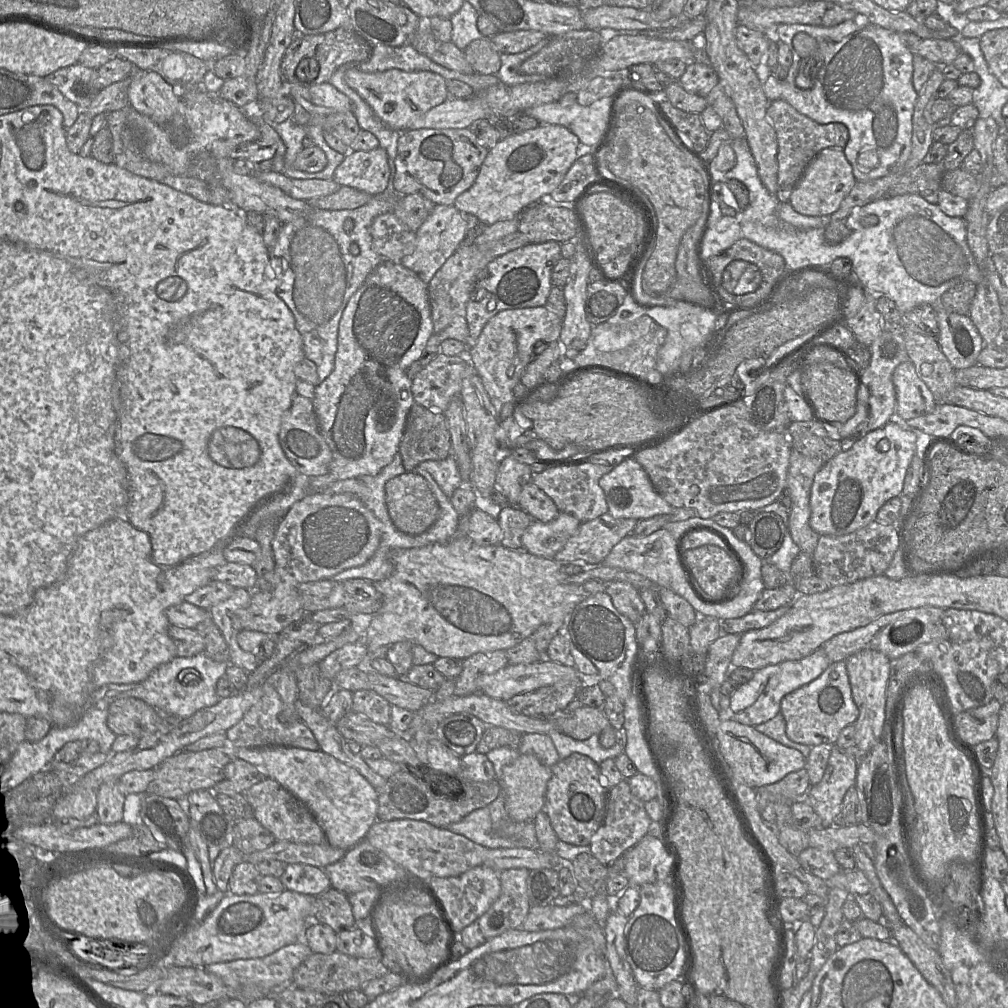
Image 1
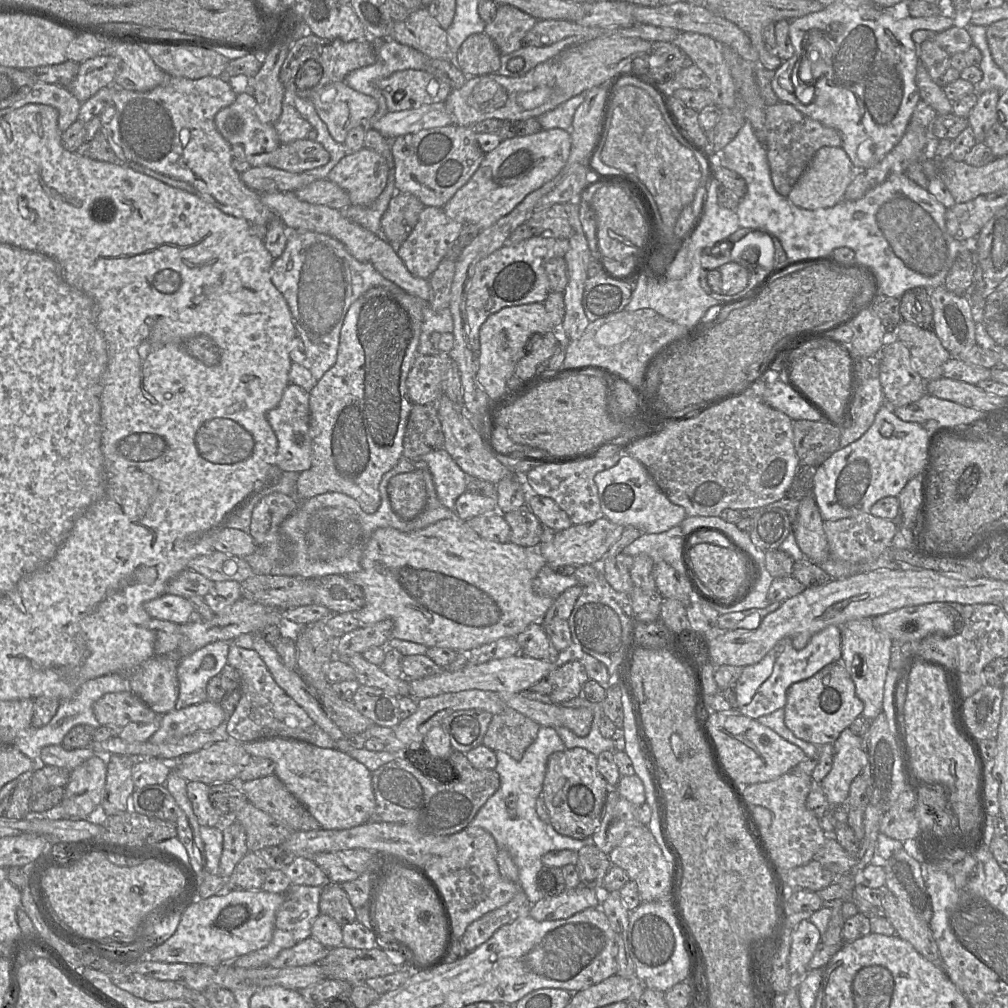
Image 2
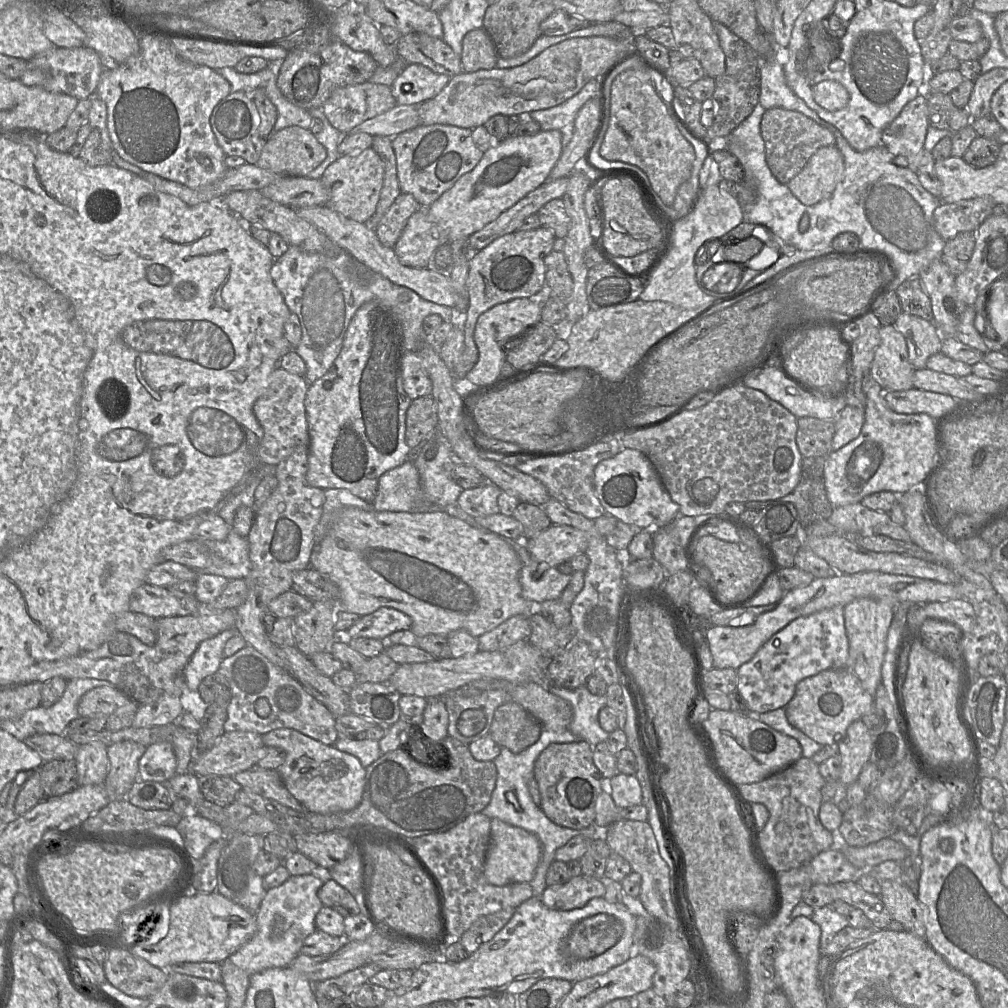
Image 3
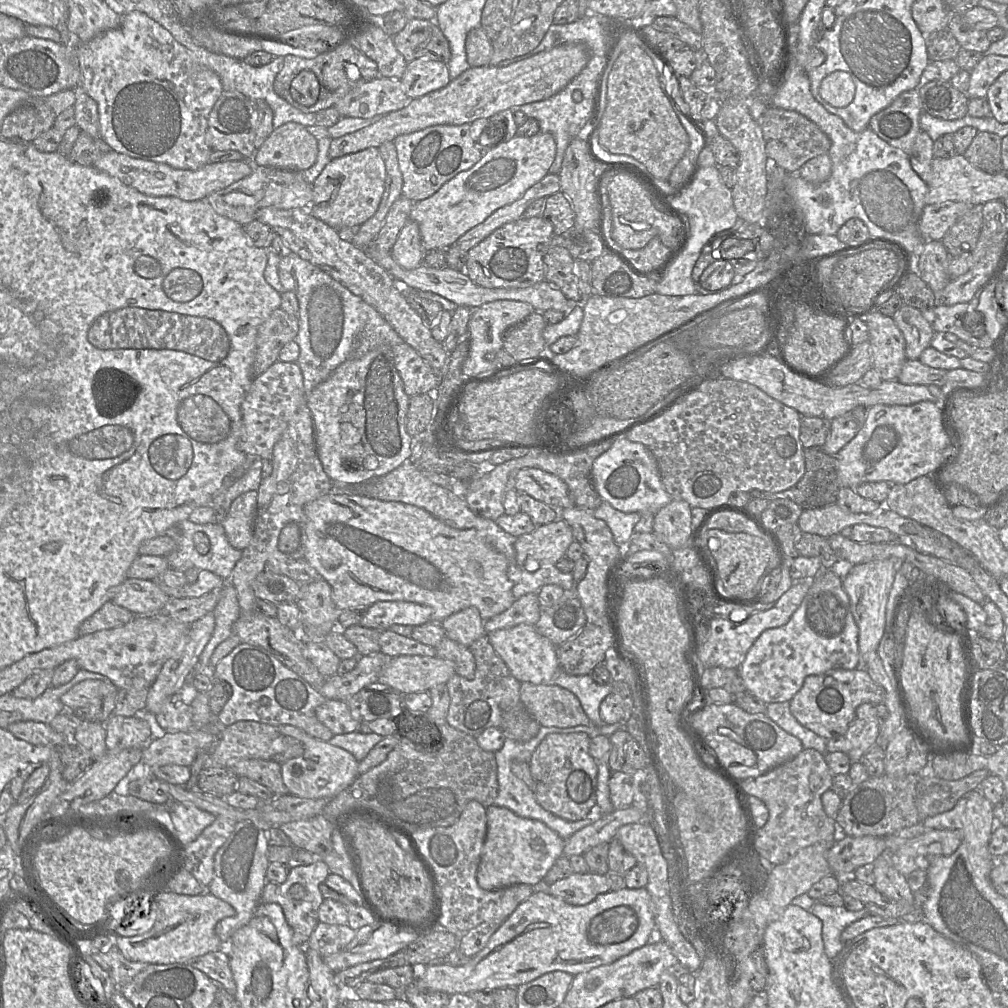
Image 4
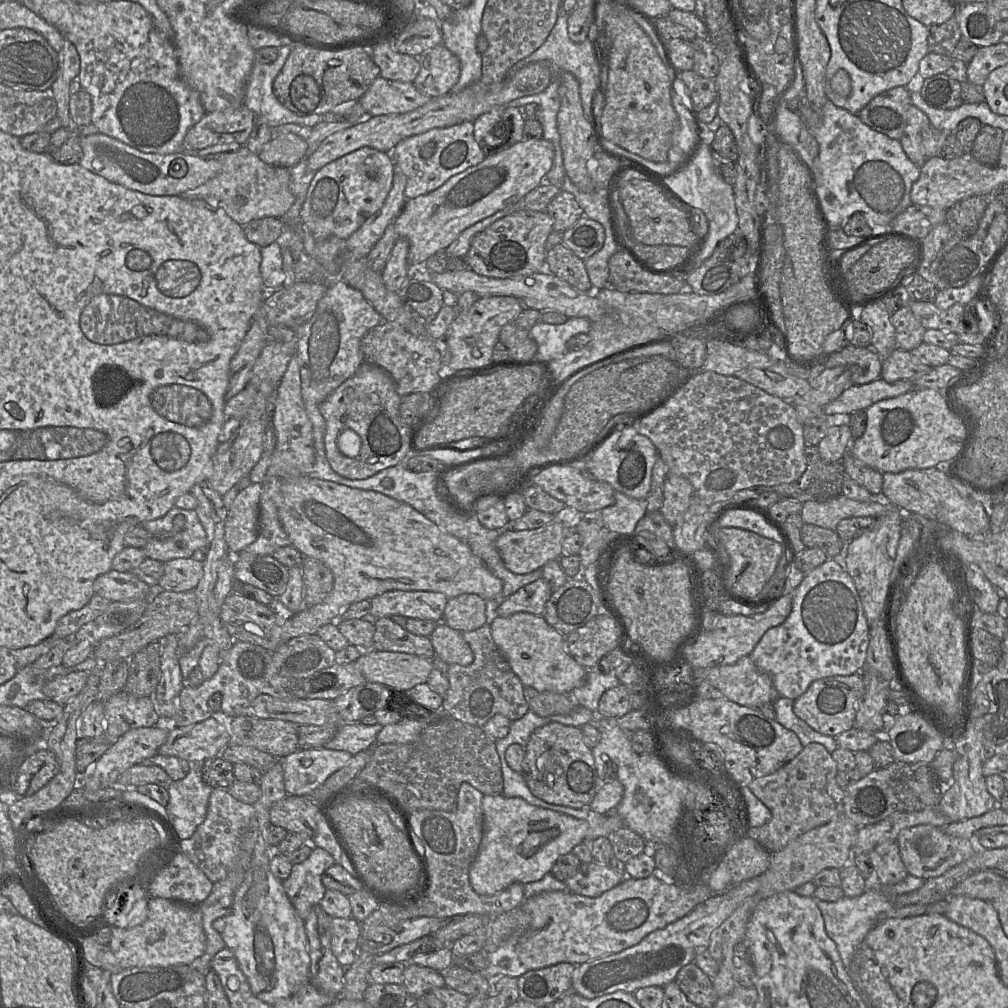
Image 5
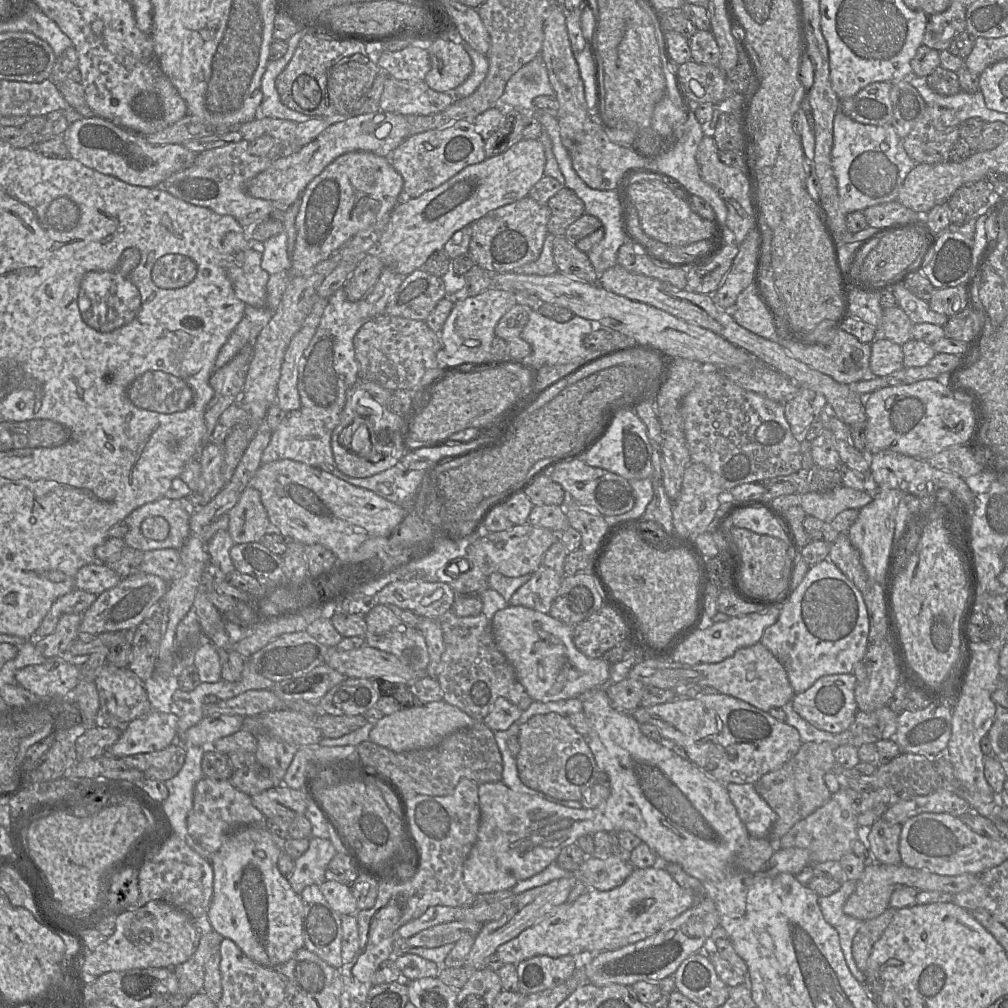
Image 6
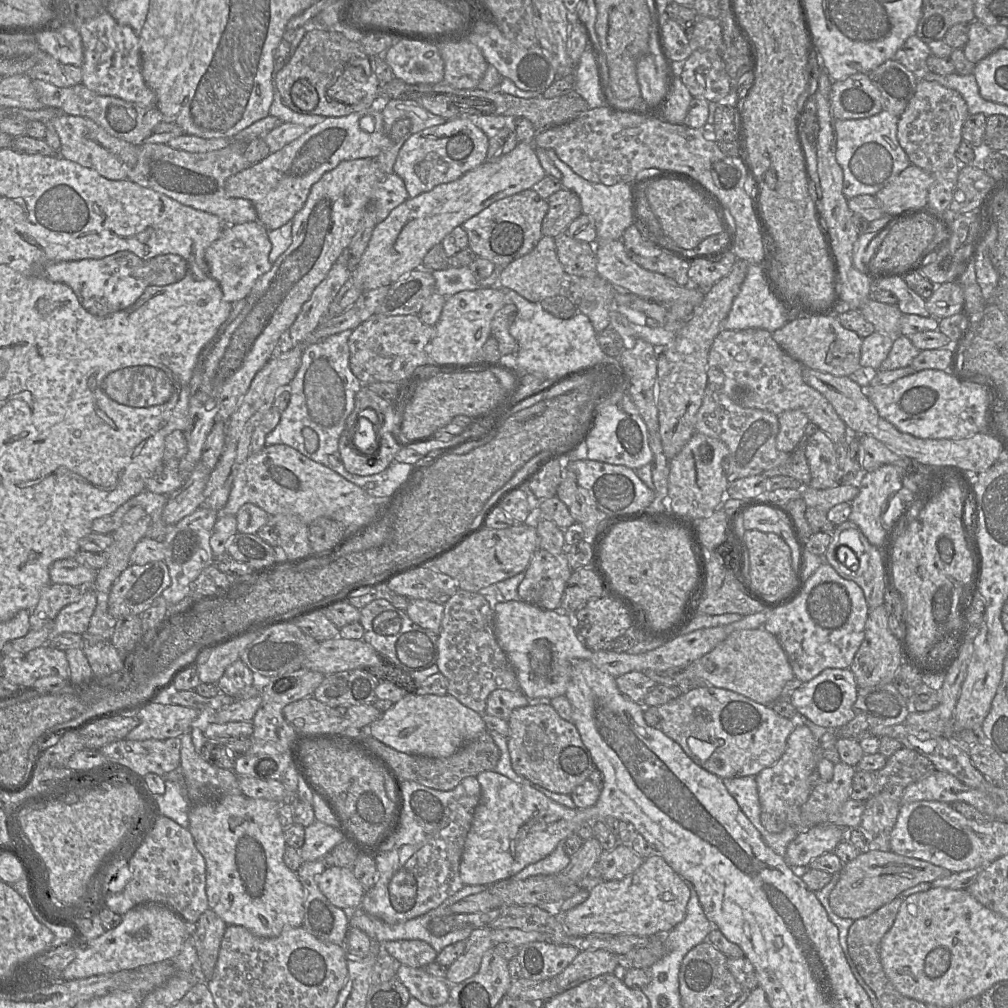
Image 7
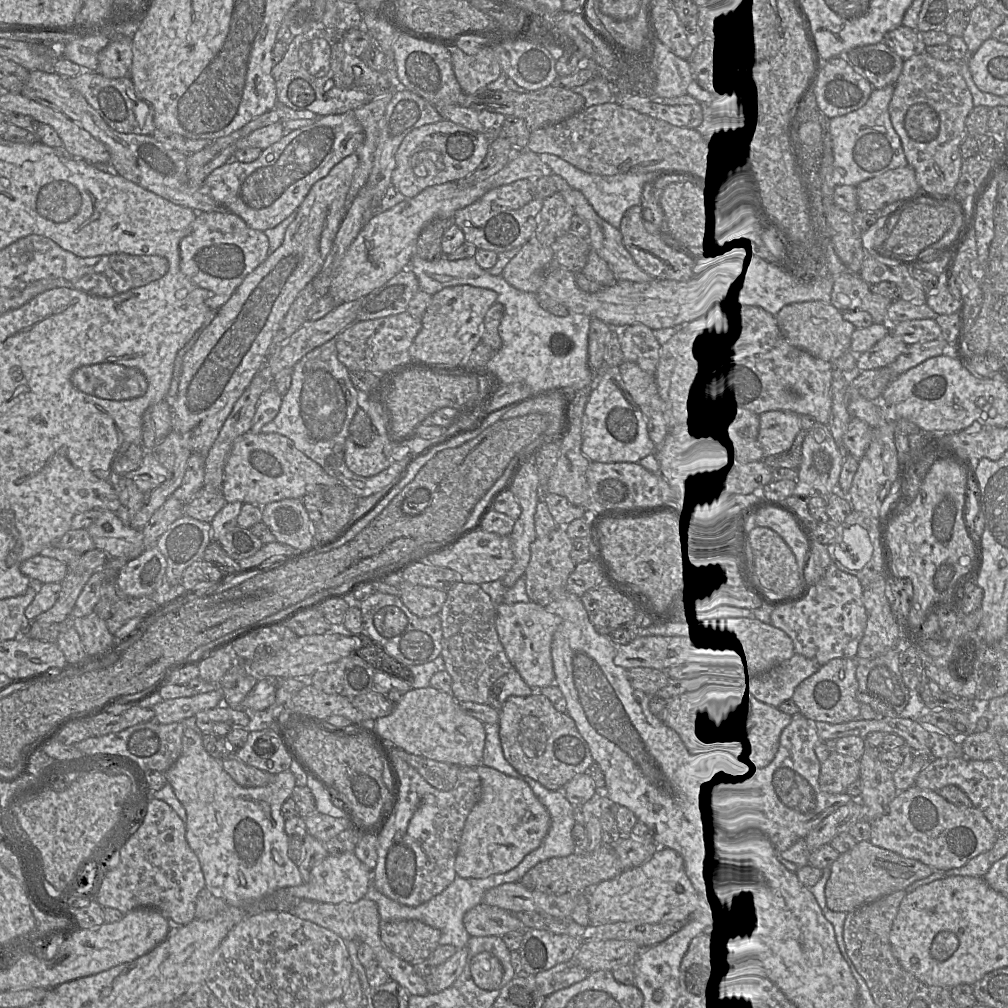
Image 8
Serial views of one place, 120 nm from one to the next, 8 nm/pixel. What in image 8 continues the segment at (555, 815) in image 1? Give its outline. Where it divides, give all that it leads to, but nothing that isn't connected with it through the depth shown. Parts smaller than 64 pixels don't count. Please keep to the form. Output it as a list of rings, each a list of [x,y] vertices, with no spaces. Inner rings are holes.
[[[539,691],[526,697],[510,696],[499,711],[498,723],[501,747],[508,763],[549,790],[562,791],[566,783],[587,772],[594,762],[574,720],[567,713],[557,711]]]

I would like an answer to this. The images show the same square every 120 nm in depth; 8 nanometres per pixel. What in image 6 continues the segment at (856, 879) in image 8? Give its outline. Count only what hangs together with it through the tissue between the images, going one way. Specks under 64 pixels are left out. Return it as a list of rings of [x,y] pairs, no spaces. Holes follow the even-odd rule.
[[[875,862],[864,868],[861,877],[856,881],[855,890],[843,906],[843,911],[848,916],[867,921],[877,917],[889,907],[891,894],[898,886],[910,886],[916,888],[918,891],[940,891],[957,894],[971,888],[976,881],[977,875],[973,874],[956,876],[939,875],[927,870],[911,868],[902,863],[898,865],[886,865]]]

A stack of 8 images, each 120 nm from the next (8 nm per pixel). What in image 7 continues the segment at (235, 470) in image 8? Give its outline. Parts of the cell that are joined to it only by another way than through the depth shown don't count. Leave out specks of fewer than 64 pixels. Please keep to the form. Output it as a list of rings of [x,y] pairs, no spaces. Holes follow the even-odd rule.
[[[275,444],[250,454],[238,467],[228,501],[218,511],[218,516],[236,515],[242,505],[252,503],[269,516],[295,515],[307,525],[321,517],[329,518],[346,527],[346,535],[342,538],[342,543],[345,543],[375,524],[385,505],[382,501],[294,448]]]

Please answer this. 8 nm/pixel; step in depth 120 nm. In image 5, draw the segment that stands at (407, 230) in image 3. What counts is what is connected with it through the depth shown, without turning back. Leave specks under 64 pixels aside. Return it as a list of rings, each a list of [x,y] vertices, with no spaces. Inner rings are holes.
[[[398,238],[385,267],[381,271],[384,284],[393,292],[400,291],[408,279],[408,251],[409,241],[406,238]]]

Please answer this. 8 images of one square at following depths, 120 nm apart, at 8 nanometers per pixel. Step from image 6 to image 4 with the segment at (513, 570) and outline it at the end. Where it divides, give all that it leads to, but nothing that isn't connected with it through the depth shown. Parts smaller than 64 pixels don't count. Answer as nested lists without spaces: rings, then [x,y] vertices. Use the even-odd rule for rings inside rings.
[[[558,518],[516,538],[516,562],[528,571],[542,565],[555,565],[565,556],[574,540],[571,527],[562,518]]]

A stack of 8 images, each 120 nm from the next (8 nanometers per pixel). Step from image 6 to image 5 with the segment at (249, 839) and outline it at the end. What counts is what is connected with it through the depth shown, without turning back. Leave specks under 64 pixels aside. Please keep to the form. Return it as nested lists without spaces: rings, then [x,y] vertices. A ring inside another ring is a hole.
[[[250,867],[234,895],[231,913],[214,920],[212,925],[221,934],[226,947],[234,953],[252,993],[258,999],[274,1004],[279,999],[290,997],[310,982],[310,956],[306,946],[304,921],[289,900],[282,881],[272,874],[269,867]]]

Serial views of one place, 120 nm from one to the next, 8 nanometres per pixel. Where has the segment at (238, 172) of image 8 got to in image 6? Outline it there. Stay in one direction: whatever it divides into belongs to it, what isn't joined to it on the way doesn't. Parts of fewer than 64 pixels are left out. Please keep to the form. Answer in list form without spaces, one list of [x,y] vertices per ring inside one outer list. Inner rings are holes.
[[[384,111],[349,116],[331,123],[314,140],[291,154],[274,157],[272,164],[246,186],[247,193],[255,198],[269,200],[274,204],[274,215],[281,215],[300,196],[308,184],[339,156],[366,151],[388,157],[403,141],[410,136],[407,117],[400,113]]]

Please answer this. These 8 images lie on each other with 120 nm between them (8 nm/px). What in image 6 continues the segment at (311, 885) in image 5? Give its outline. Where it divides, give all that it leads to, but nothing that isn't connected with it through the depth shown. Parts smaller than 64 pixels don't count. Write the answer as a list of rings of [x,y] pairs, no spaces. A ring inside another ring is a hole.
[[[312,836],[307,851],[294,861],[293,872],[288,878],[292,889],[300,895],[307,886],[320,886],[326,880],[326,867],[336,853],[330,839]]]

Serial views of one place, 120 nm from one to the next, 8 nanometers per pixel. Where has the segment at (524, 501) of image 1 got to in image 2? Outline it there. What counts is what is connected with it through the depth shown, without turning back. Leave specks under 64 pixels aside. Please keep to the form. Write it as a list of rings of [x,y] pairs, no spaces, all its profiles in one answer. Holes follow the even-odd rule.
[[[529,494],[526,504],[536,515],[544,528],[561,531],[573,525],[567,513],[549,497]]]

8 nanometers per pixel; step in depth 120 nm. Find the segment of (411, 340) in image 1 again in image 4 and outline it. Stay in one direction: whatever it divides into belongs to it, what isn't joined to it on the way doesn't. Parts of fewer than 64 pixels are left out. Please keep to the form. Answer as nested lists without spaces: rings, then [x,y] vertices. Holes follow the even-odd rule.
[[[388,345],[377,346],[361,356],[350,356],[345,362],[337,367],[327,379],[319,383],[307,393],[307,406],[313,419],[317,454],[322,463],[324,472],[331,481],[348,484],[362,484],[372,478],[384,476],[408,461],[412,447],[412,437],[408,434],[406,429],[409,401],[410,396],[408,396],[404,390],[403,382],[394,364],[392,350]]]

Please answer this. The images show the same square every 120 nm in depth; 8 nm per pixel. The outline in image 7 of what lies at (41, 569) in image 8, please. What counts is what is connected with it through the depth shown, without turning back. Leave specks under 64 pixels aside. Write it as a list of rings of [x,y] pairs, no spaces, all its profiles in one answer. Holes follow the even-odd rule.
[[[59,559],[49,568],[51,583],[68,584],[79,588],[93,586],[97,570],[83,566],[74,559]]]

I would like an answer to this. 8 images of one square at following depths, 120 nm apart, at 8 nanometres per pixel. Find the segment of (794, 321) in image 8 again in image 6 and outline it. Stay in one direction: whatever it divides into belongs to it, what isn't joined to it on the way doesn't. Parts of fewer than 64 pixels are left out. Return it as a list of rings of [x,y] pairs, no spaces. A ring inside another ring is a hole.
[[[840,327],[837,328],[831,340],[821,345],[802,345],[786,340],[782,335],[779,336],[778,343],[797,360],[841,383],[856,383],[872,373],[870,370],[871,344],[860,342],[855,336],[847,333]]]

